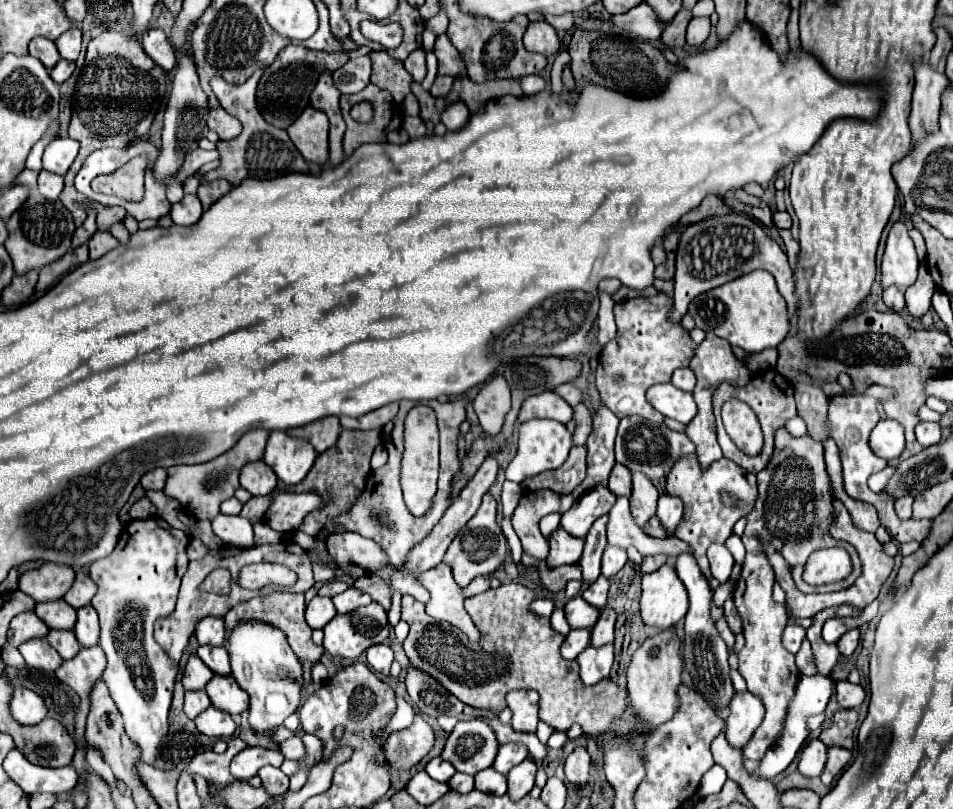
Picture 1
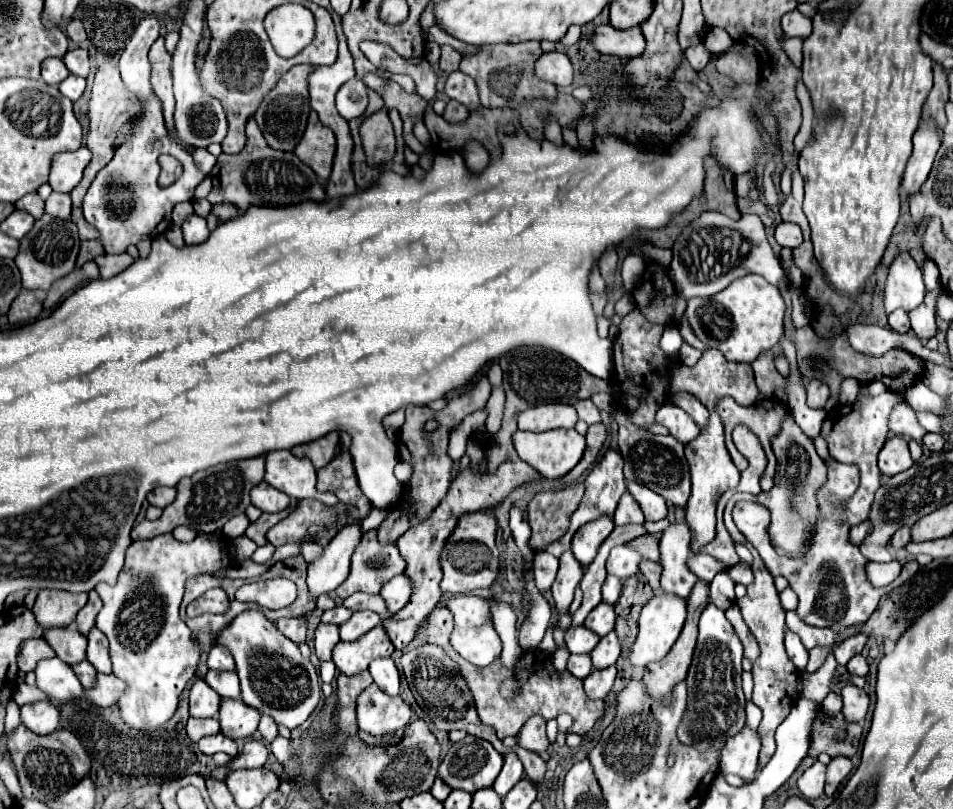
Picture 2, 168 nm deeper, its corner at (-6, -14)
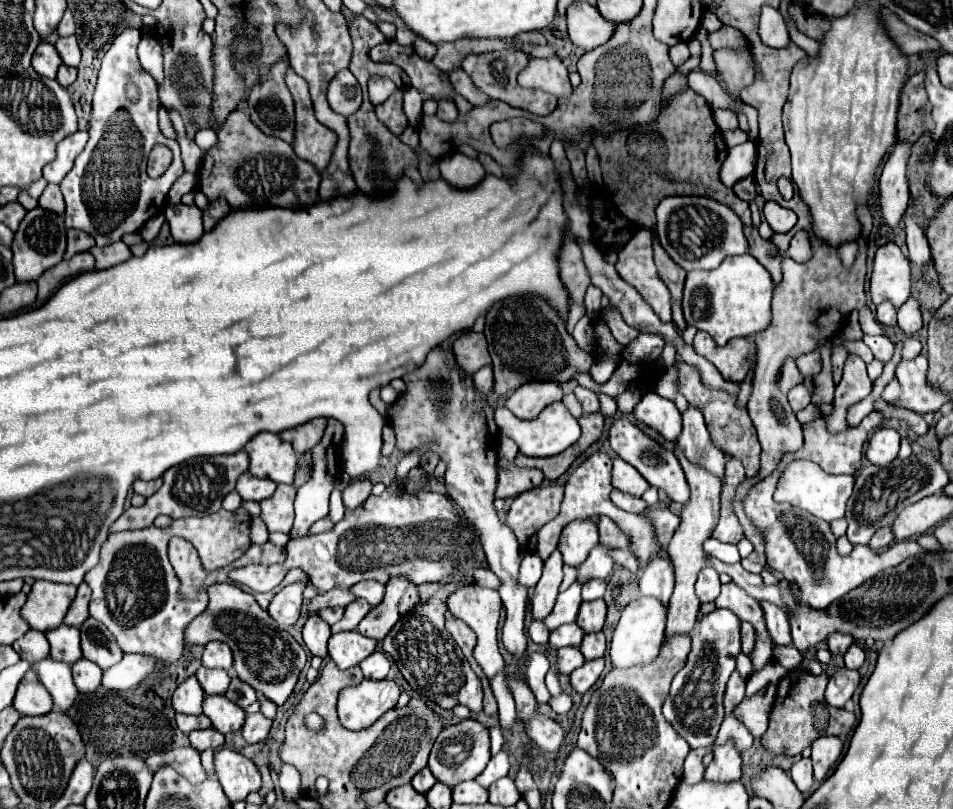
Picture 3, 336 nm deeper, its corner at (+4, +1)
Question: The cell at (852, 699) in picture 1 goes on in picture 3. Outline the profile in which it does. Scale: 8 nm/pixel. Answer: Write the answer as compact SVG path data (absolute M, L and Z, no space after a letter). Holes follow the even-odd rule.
M838 668L830 680L828 680L828 688L826 688L826 702L834 708L844 708L844 704L852 698L856 686L860 682L860 674L856 670L850 668Z

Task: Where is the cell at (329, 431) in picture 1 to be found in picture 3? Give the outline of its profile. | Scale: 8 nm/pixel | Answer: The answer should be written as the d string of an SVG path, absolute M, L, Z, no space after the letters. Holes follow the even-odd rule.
M314 418L306 424L302 424L302 426L280 432L280 438L290 442L298 454L304 454L320 442L320 438L324 434L324 428L326 428L326 418Z

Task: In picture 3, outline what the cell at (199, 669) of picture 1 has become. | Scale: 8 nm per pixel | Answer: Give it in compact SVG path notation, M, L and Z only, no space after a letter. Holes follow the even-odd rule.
M188 676L174 692L172 706L176 712L182 714L202 714L202 702L204 702L204 690L198 684L196 676Z

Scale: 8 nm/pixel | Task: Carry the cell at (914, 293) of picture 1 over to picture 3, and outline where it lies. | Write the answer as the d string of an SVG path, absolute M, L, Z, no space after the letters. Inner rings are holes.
M908 298L900 308L898 308L898 326L906 334L916 334L922 328L922 310L916 298Z

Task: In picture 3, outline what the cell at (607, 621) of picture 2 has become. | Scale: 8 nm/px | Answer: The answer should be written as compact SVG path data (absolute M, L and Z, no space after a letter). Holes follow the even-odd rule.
M600 598L592 602L582 602L576 622L584 632L600 632L604 626L604 618L606 618L606 602Z

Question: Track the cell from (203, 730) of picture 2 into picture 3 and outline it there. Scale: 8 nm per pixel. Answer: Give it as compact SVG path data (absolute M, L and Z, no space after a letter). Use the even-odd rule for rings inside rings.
M176 714L176 724L182 732L192 732L192 730L200 730L200 728L210 728L210 720L204 714L192 716L192 714Z

